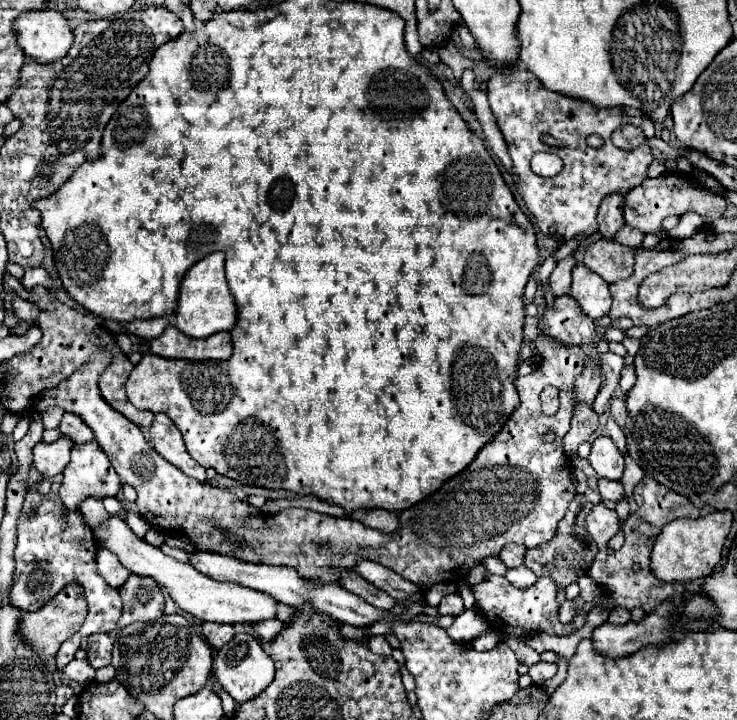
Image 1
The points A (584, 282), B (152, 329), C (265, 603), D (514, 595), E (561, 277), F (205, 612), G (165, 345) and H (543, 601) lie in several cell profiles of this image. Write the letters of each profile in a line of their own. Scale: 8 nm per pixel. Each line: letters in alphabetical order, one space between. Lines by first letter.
A
B
C F
D H
E
G

